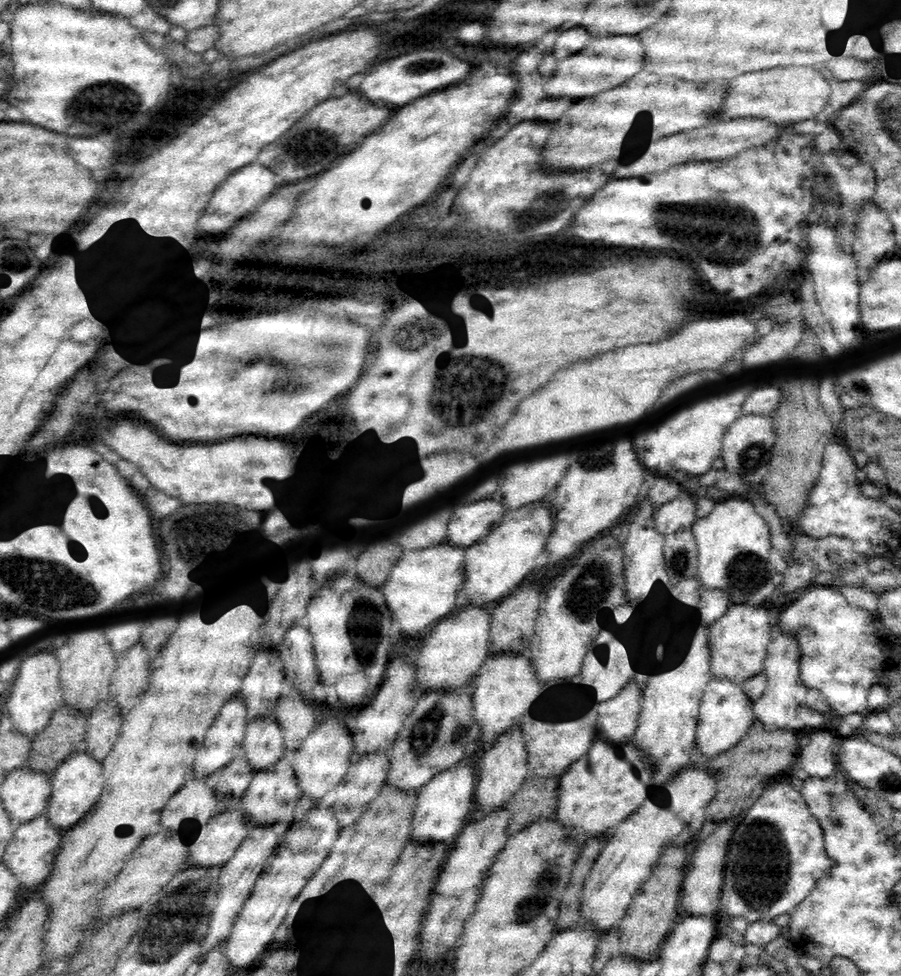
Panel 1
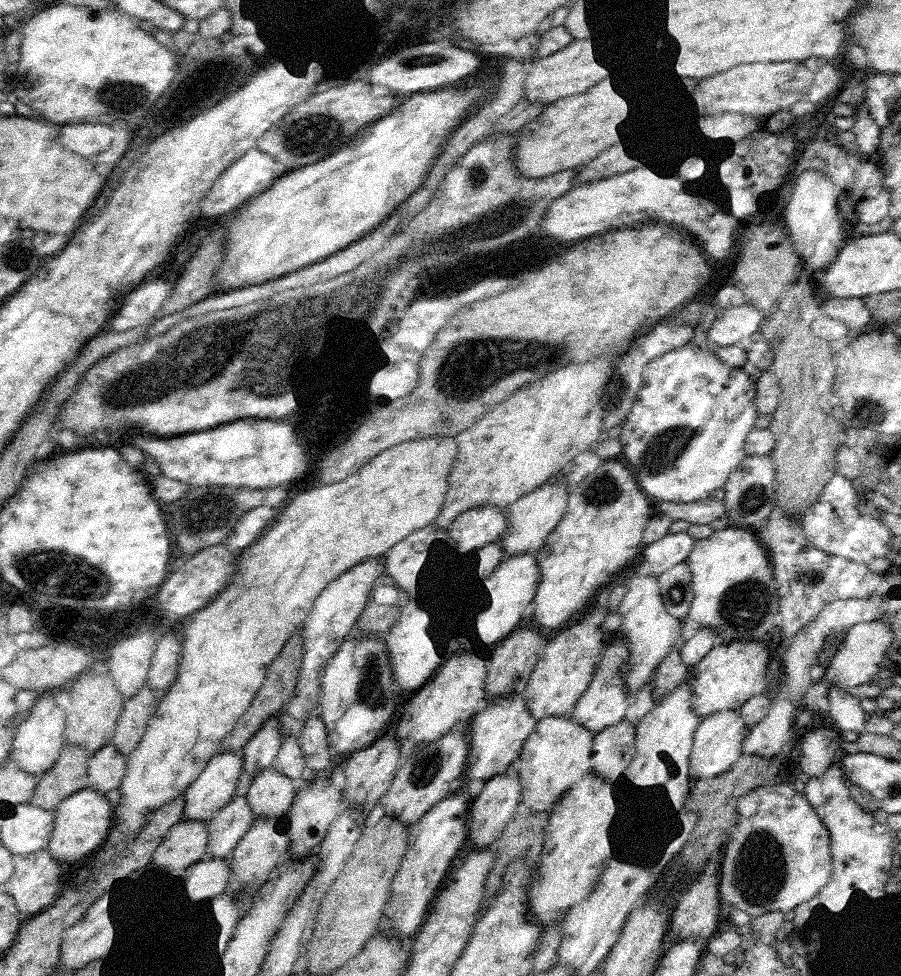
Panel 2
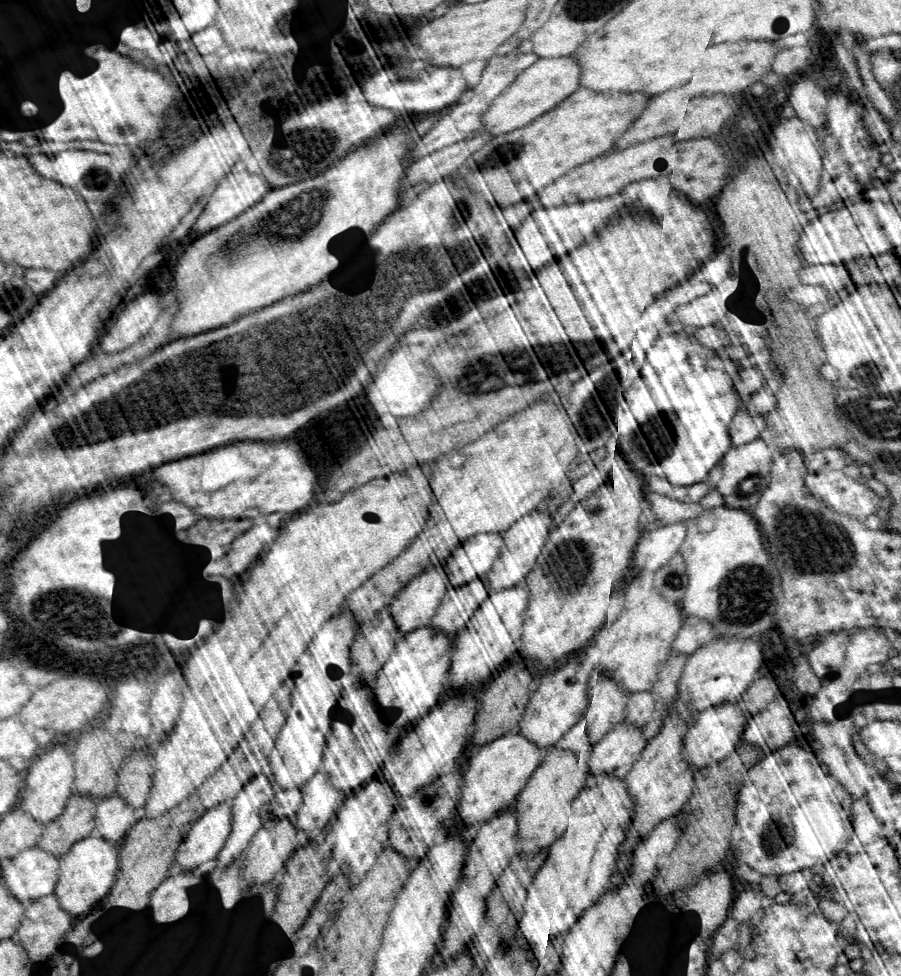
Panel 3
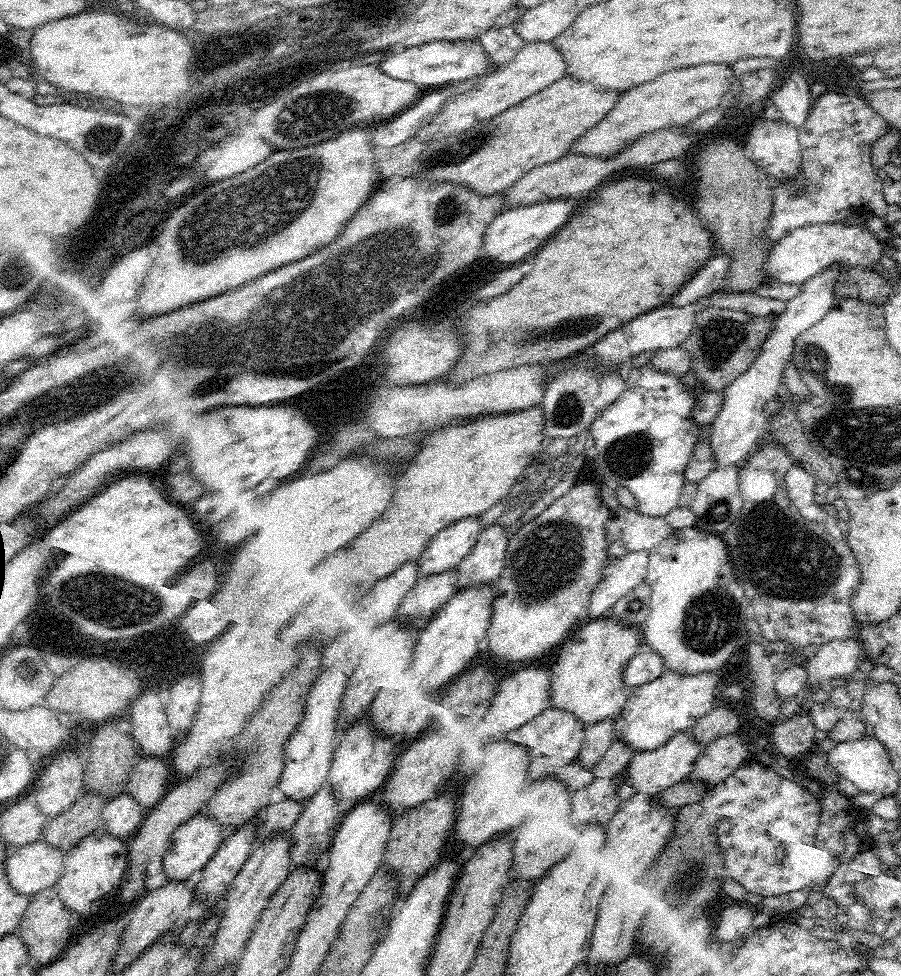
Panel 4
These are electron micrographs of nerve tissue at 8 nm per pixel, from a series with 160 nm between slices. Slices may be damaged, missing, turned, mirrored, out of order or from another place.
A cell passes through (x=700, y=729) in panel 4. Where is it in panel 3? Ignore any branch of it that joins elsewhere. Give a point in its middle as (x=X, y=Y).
(x=764, y=690)

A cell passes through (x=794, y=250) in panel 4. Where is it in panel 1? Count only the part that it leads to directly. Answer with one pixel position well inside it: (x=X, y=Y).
(x=900, y=292)

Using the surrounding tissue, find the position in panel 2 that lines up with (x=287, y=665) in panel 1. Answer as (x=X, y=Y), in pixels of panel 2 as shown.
(x=297, y=693)

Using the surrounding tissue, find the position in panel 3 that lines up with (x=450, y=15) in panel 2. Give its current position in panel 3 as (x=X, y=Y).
(x=428, y=31)

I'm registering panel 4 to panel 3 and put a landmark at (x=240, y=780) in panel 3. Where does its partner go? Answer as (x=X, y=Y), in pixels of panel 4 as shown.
(x=251, y=767)

